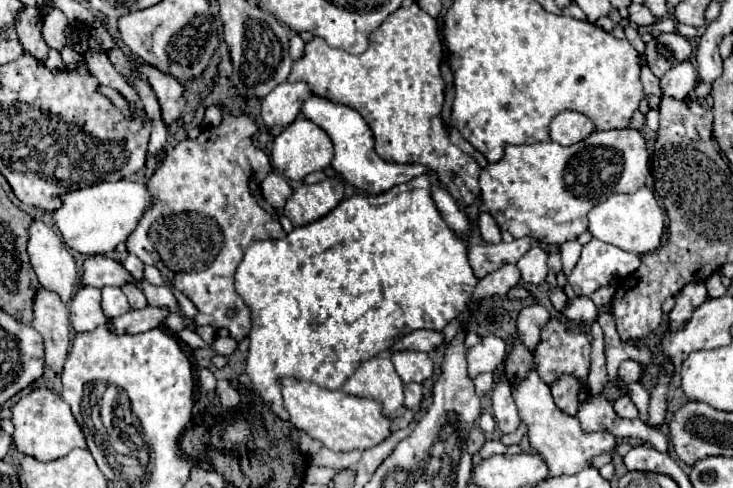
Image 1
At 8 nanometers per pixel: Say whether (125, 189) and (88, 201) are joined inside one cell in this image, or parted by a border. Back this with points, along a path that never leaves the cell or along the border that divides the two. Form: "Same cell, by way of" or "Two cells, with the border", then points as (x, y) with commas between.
Same cell, by way of (106, 193)

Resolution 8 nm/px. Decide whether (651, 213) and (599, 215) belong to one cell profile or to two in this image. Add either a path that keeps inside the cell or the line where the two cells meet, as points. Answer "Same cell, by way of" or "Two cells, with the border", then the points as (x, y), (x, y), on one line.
Same cell, by way of (625, 214)

